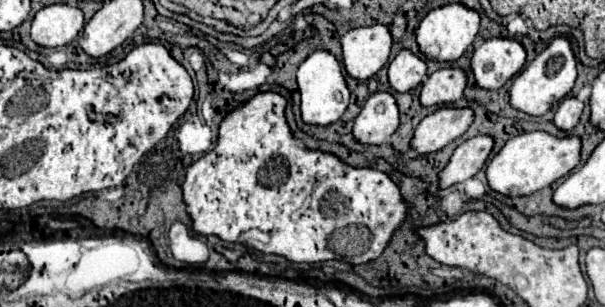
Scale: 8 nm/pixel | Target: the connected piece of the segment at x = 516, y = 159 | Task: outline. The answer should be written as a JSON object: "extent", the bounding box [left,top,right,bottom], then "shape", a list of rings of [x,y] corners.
{"extent":[486,131,580,197],"shape":[[[544,131],[522,133],[504,143],[504,147],[490,159],[486,165],[486,179],[492,191],[506,197],[524,197],[532,195],[556,179],[568,175],[580,161],[580,139],[564,137],[556,139]]]}

